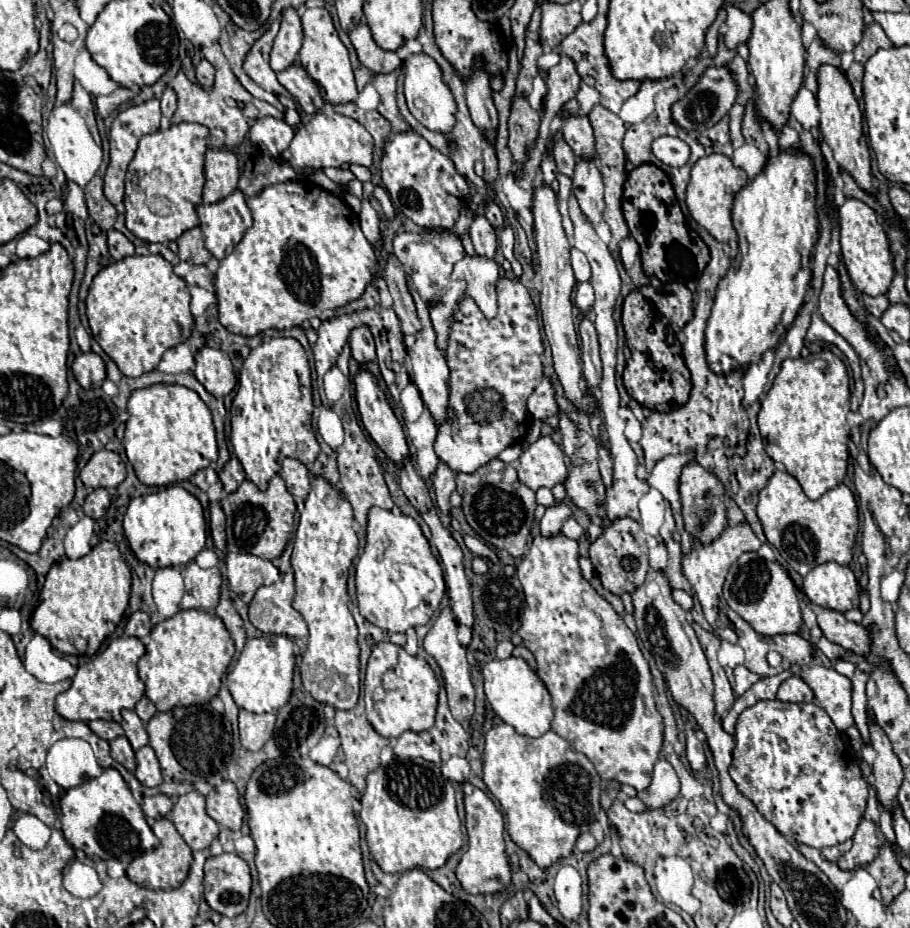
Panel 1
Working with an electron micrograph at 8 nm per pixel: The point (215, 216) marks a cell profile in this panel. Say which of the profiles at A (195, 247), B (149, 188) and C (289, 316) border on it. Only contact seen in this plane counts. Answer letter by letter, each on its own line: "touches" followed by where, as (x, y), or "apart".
A: touches (204, 241)
B: touches (196, 212)
C: touches (244, 233)

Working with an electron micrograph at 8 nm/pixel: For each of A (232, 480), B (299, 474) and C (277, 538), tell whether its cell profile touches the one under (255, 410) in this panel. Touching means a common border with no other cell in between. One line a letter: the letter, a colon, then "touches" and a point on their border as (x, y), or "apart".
A: touches (241, 465)
B: touches (295, 459)
C: touches (257, 486)

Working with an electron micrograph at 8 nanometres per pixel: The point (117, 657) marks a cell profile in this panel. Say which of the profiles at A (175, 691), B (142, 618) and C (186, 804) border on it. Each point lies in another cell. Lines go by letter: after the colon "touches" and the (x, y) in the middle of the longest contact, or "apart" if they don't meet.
A: touches (138, 671)
B: touches (134, 637)
C: apart

